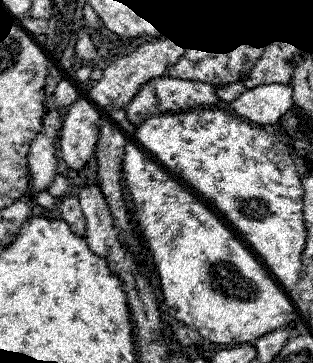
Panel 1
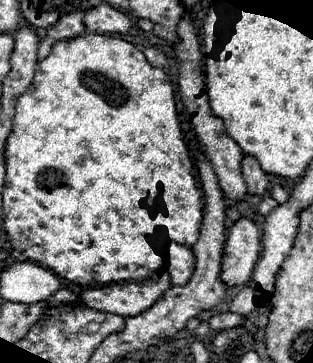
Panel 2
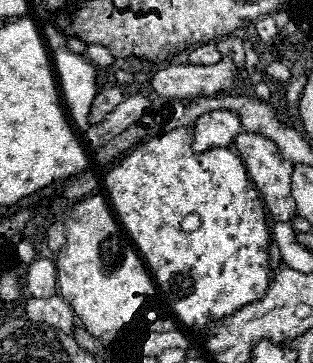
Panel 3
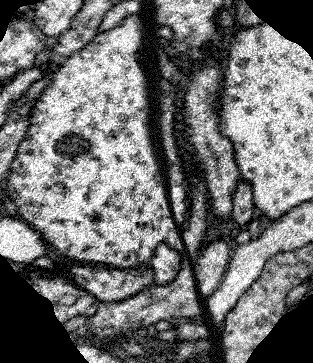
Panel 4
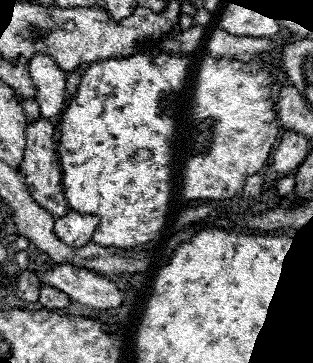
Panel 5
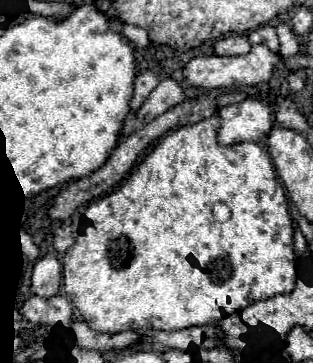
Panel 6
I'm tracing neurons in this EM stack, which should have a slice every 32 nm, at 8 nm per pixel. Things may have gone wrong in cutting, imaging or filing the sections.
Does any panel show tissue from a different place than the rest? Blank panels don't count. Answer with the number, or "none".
none

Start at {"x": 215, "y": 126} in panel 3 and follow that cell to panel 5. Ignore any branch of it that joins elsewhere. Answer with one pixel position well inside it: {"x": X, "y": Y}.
{"x": 74, "y": 228}

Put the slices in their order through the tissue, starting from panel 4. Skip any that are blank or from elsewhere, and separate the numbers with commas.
4, 2, 1, 5, 3, 6

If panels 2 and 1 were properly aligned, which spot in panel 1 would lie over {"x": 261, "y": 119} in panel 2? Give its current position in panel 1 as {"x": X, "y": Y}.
{"x": 67, "y": 276}

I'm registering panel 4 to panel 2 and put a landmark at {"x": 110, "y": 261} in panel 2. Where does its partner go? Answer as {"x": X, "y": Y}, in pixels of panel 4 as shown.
{"x": 106, "y": 241}

